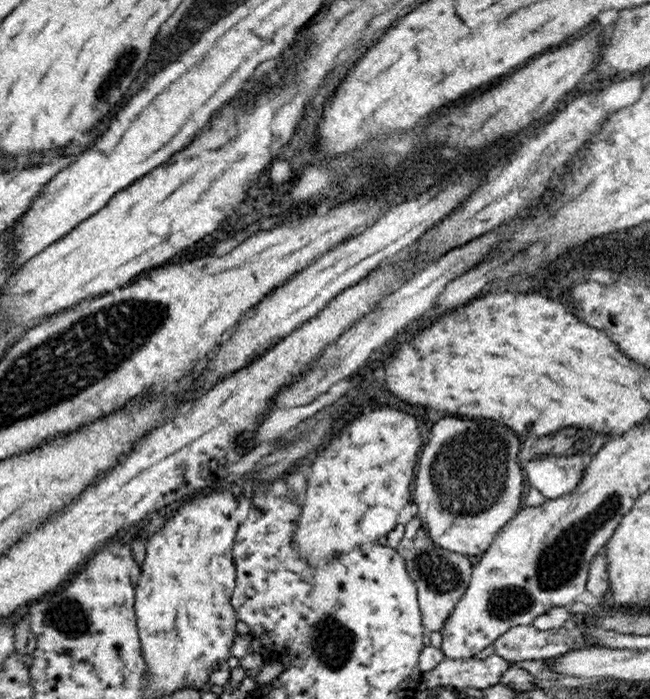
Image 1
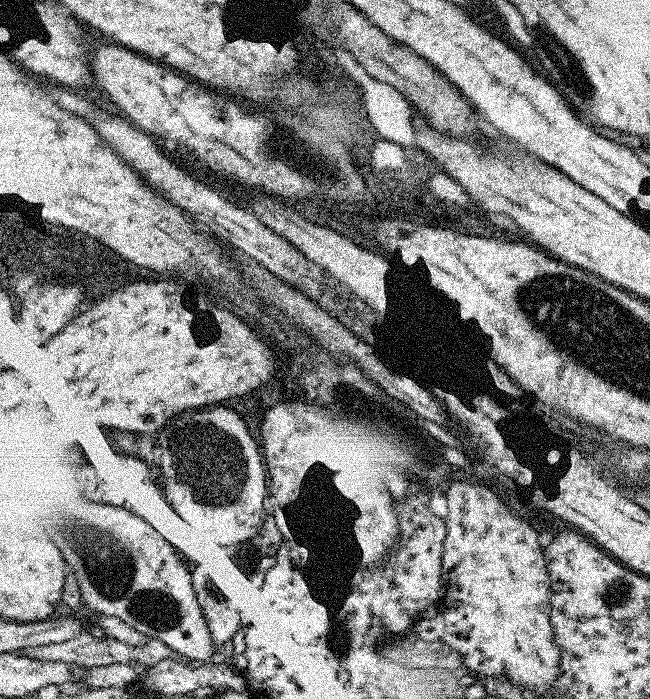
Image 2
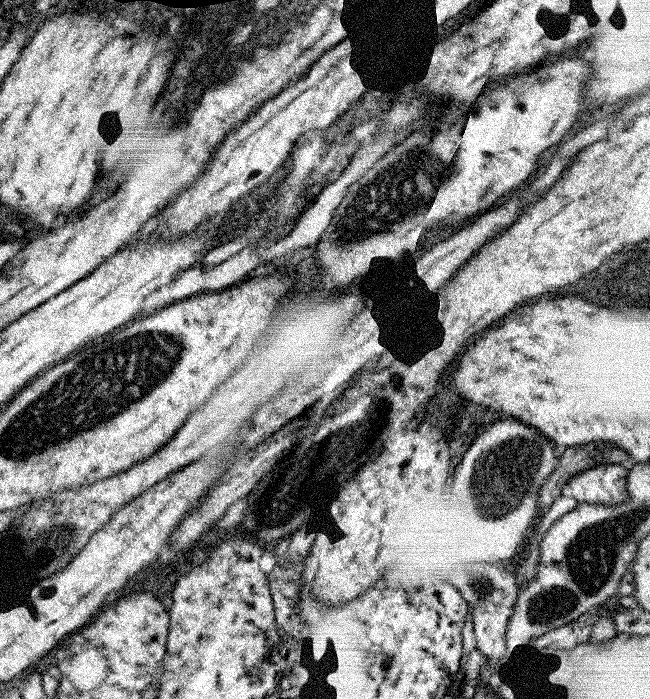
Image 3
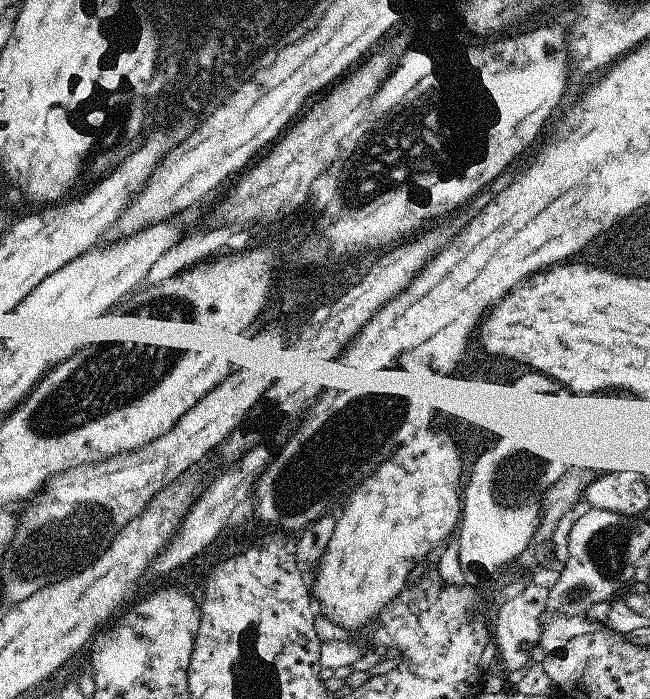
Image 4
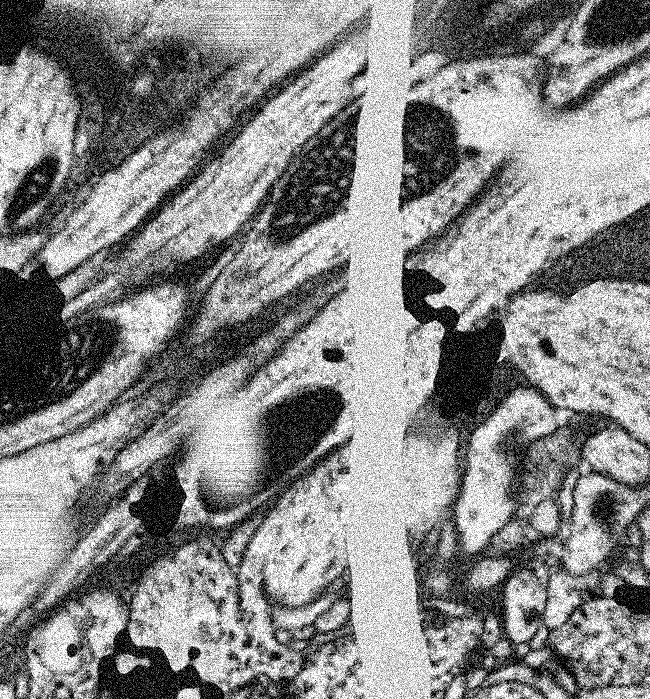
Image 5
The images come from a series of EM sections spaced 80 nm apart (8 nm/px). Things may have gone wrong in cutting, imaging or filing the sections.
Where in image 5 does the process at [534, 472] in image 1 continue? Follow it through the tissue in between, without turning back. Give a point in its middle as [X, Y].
[612, 452]

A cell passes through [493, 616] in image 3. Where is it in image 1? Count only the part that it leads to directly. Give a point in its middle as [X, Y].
[441, 578]

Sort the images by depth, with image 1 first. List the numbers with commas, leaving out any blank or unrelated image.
1, 2, 3, 4, 5

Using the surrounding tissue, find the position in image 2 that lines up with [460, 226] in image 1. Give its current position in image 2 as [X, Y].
[211, 214]

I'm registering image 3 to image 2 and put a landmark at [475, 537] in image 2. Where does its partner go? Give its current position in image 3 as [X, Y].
[236, 583]

